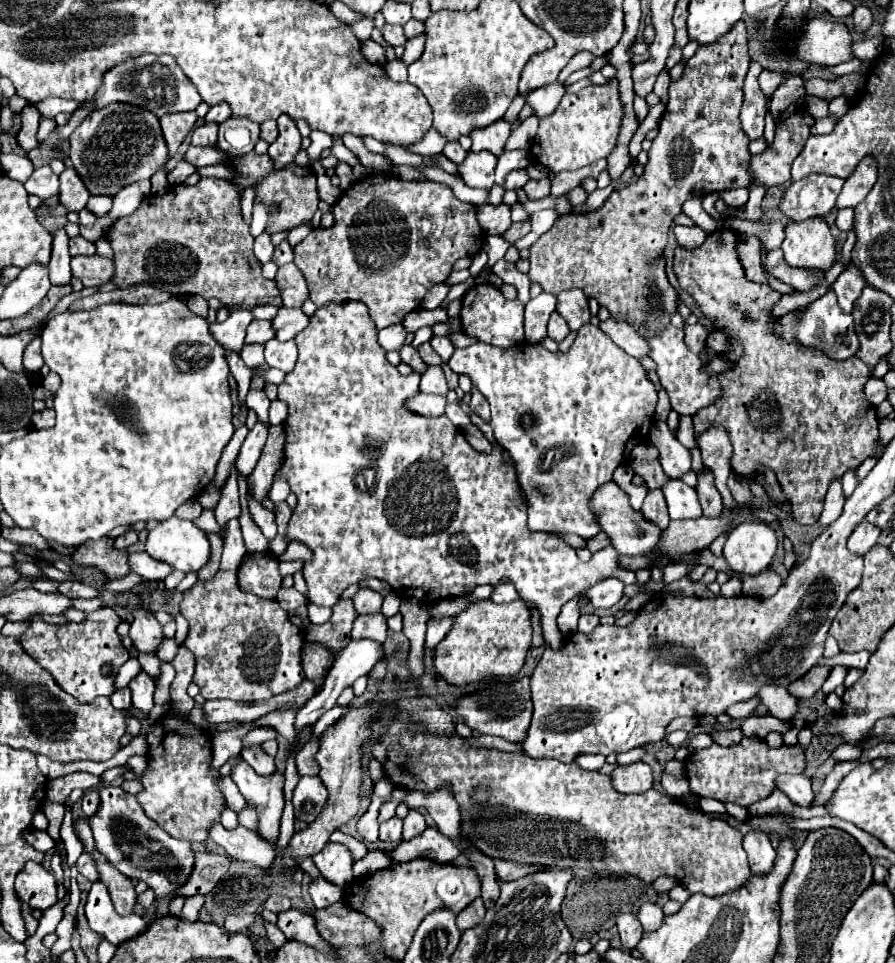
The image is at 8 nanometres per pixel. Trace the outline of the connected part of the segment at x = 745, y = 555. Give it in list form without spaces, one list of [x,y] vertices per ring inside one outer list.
[[[762,521],[740,523],[728,533],[724,557],[732,571],[756,575],[772,563],[776,551],[776,533]]]

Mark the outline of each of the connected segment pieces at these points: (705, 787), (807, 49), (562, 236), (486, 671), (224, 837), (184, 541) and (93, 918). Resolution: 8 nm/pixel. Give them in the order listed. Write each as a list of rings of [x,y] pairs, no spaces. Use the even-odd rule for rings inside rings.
[[[744,737],[740,743],[722,747],[714,743],[712,747],[694,751],[686,759],[686,777],[690,789],[700,797],[712,797],[718,801],[732,801],[742,807],[748,807],[760,799],[766,799],[774,791],[774,779],[780,773],[802,773],[806,767],[804,751],[798,747],[782,745],[772,749],[764,739]]]
[[[810,19],[794,53],[808,63],[838,65],[854,59],[852,35],[844,23]]]
[[[744,21],[736,23],[736,27],[732,27],[732,31],[728,31],[728,35],[722,35],[720,39],[716,39],[716,43],[712,43],[712,47],[698,47],[698,51],[694,53],[694,57],[688,59],[686,63],[686,69],[682,73],[680,79],[672,81],[670,83],[670,89],[668,89],[668,105],[666,105],[666,111],[664,111],[664,117],[660,121],[660,133],[658,137],[652,141],[652,147],[648,151],[648,163],[644,167],[644,173],[642,177],[638,177],[632,185],[624,187],[624,189],[616,189],[612,191],[612,195],[604,201],[604,205],[596,211],[588,211],[588,213],[568,213],[568,215],[560,215],[556,219],[556,223],[536,241],[530,247],[530,255],[528,261],[530,261],[530,271],[528,271],[528,277],[530,277],[530,283],[538,283],[544,291],[552,293],[552,295],[558,295],[560,291],[566,291],[566,289],[582,289],[588,297],[594,297],[598,301],[600,307],[606,307],[612,317],[616,321],[624,321],[624,323],[630,323],[638,335],[642,337],[648,337],[648,335],[656,335],[660,333],[664,327],[670,325],[670,317],[678,311],[678,293],[676,289],[668,283],[666,279],[666,271],[664,271],[664,263],[666,263],[666,257],[664,257],[664,247],[668,243],[668,229],[674,221],[676,215],[682,213],[682,203],[692,199],[692,197],[704,197],[706,193],[720,193],[720,191],[726,191],[726,189],[738,189],[738,187],[750,187],[752,185],[752,173],[750,173],[750,151],[748,151],[748,143],[750,139],[744,139],[744,131],[740,131],[740,107],[744,103],[744,93],[742,93],[742,87],[744,87],[744,75],[748,73],[748,63],[750,63],[750,55],[748,55],[748,41],[746,41],[746,25]]]
[[[490,599],[470,603],[462,613],[454,617],[452,629],[436,645],[434,669],[448,683],[472,683],[482,679],[504,679],[516,675],[526,659],[530,649],[532,627],[530,627],[530,609],[522,599],[514,603],[496,605]]]
[[[212,823],[212,827],[208,829],[208,837],[220,847],[224,847],[226,853],[238,861],[248,861],[262,869],[274,865],[274,845],[244,827],[238,827],[238,831],[226,831],[220,823]]]
[[[172,517],[172,519],[166,519],[166,521],[158,523],[158,525],[148,533],[146,551],[148,551],[154,559],[160,559],[160,561],[170,563],[174,569],[184,571],[184,573],[190,573],[190,571],[202,569],[202,567],[208,563],[208,559],[210,559],[210,541],[208,541],[206,531],[198,529],[192,521],[184,521],[184,519]]]
[[[94,883],[88,901],[86,901],[86,919],[90,929],[100,933],[112,945],[120,945],[143,930],[139,930],[139,916],[129,915],[125,918],[114,910],[109,891],[104,883]]]

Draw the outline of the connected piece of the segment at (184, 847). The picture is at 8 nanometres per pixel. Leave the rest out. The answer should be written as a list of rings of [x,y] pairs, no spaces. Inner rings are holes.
[[[100,787],[100,811],[92,815],[90,827],[94,833],[94,841],[98,851],[106,855],[106,859],[126,877],[142,879],[146,885],[154,887],[156,893],[174,893],[190,875],[194,853],[190,843],[172,839],[156,821],[144,815],[138,799],[126,793],[122,787]],[[166,857],[170,865],[166,865]]]

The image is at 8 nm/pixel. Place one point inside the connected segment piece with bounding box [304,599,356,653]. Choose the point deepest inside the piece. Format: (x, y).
(334, 635)

